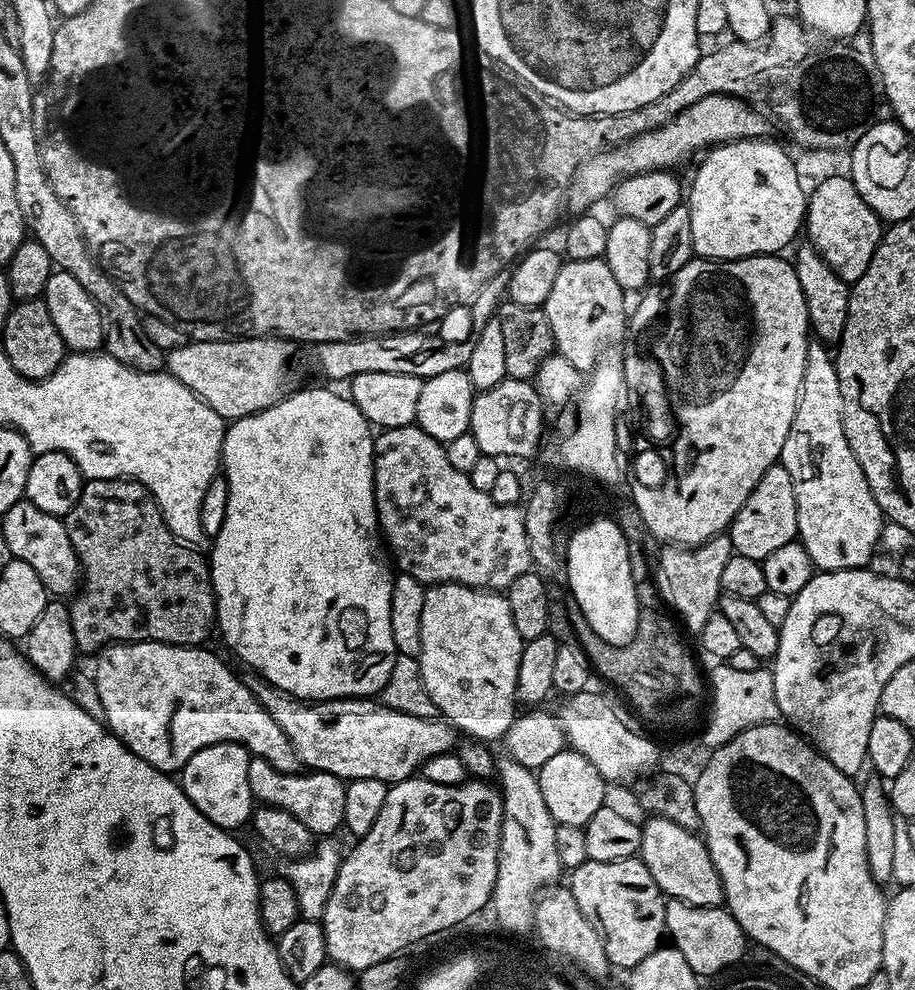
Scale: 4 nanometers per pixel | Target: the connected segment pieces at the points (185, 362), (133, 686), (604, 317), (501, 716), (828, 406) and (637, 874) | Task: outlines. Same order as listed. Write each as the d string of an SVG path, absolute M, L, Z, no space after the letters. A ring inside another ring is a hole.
M275 336L239 340L192 340L166 352L166 371L226 422L241 420L283 400L293 345Z
M153 640L113 642L100 649L95 660L96 696L100 699L107 727L134 754L138 754L138 758L150 762L150 766L158 771L179 773L186 762L198 754L198 750L222 742L240 744L252 756L270 762L270 766L276 770L301 771L301 760L282 727L260 705L247 683L243 679L239 680L208 646L163 644Z
M565 259L554 280L554 290L542 305L550 322L555 351L580 372L588 374L601 363L604 347L626 332L626 293L614 274L610 274L607 259Z
M433 584L426 591L426 602L422 606L422 650L418 657L421 666L422 682L425 683L426 693L433 699L439 713L457 731L479 742L492 744L493 741L501 741L508 733L510 726L518 715L518 701L516 698L516 687L518 686L518 662L522 658L524 640L514 627L514 617L510 615L507 595L496 590L485 590L482 588L471 588L461 584Z
M812 342L806 350L806 370L802 370L800 397L796 403L790 434L786 434L786 446L782 446L779 463L790 470L790 482L794 482L794 502L798 510L796 534L800 544L806 546L806 554L810 554L813 569L833 572L866 568L873 563L872 555L884 535L886 517L870 490L870 482L866 482L866 474L862 474L862 466L858 466L858 458L854 458L854 450L850 450L850 442L846 442L844 403L842 390L838 386L838 370L833 353L824 348L827 347L823 343Z
M631 856L618 862L585 860L571 869L570 891L578 910L598 930L606 946L606 958L613 969L631 970L656 948L661 947L666 936L664 906L666 897L658 882L646 870L644 861ZM661 939L661 940L660 940Z

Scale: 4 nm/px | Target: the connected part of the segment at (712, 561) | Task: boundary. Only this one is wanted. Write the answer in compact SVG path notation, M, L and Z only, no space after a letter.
M721 534L697 548L664 546L659 550L660 569L656 572L656 588L660 591L661 598L669 604L667 607L678 617L679 623L685 629L688 627L692 634L698 634L702 626L706 626L706 618L710 618L717 611L722 595L722 570L734 555L732 540L728 535Z

